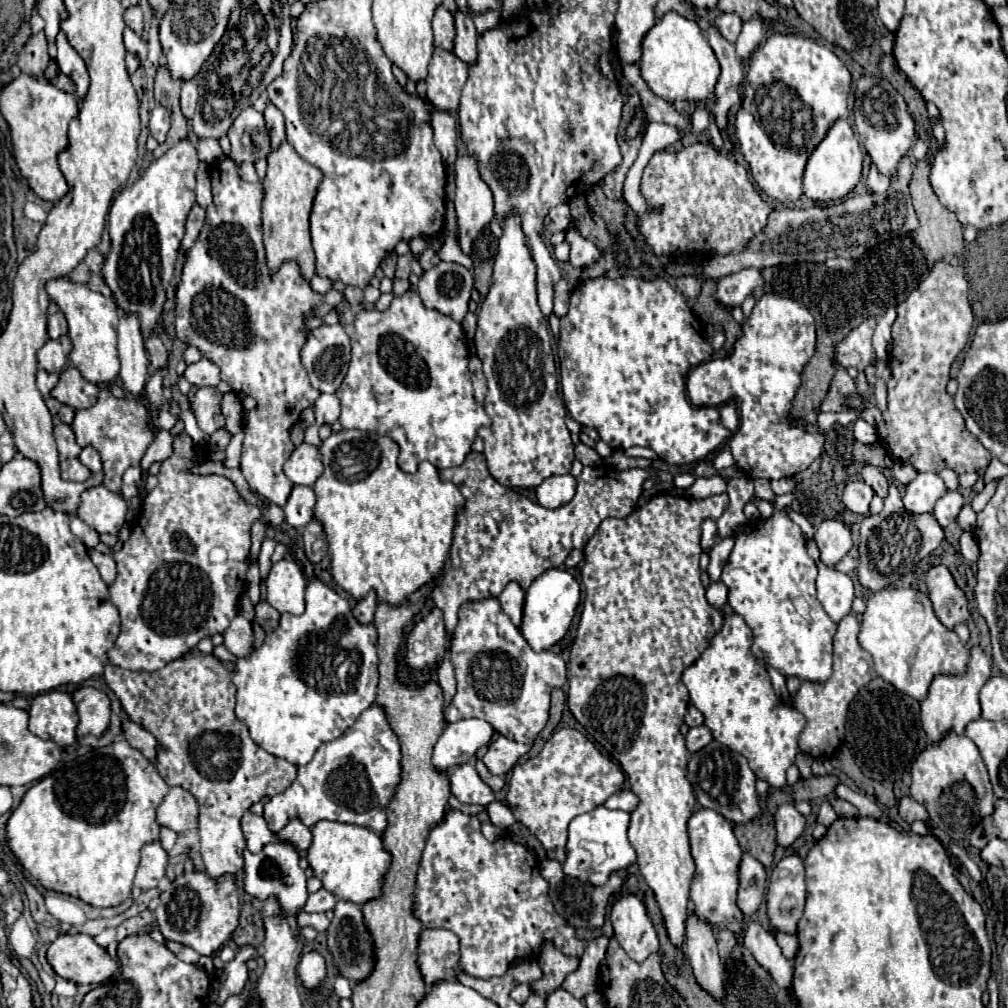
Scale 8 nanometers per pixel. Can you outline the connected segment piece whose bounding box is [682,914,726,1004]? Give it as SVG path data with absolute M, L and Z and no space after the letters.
M690 914L686 920L686 942L682 950L694 970L698 986L706 990L714 1002L724 1004L724 972L716 946L718 942L712 926Z

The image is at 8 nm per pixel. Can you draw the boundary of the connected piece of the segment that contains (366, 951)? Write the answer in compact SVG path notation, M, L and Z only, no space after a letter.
M344 900L336 902L334 918L332 918L330 928L328 928L328 948L334 956L336 972L346 976L348 980L360 982L372 972L372 968L374 968L374 944L372 944L372 938L364 926L362 912L360 912L358 904L344 902Z

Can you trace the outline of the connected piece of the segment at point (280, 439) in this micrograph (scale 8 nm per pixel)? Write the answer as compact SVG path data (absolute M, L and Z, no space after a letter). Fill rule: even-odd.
M232 158L216 162L210 168L210 180L214 202L206 208L206 224L196 244L186 254L182 280L176 292L176 334L190 346L200 348L204 358L220 366L222 380L232 386L244 406L246 436L240 470L252 492L276 506L284 506L292 490L292 482L282 470L284 462L292 454L290 426L296 424L300 420L300 412L320 396L320 392L308 382L308 374L300 364L300 348L306 340L306 334L300 330L304 314L322 304L322 294L314 292L310 284L300 278L296 262L284 262L274 276L268 274L260 228L264 198L262 184L244 182Z

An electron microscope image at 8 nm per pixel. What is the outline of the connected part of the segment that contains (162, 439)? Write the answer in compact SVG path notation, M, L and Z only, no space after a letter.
M158 430L156 438L154 438L152 444L148 447L140 462L142 473L147 472L155 462L162 462L162 460L169 458L170 454L172 454L172 444L173 437L170 432L168 430Z

